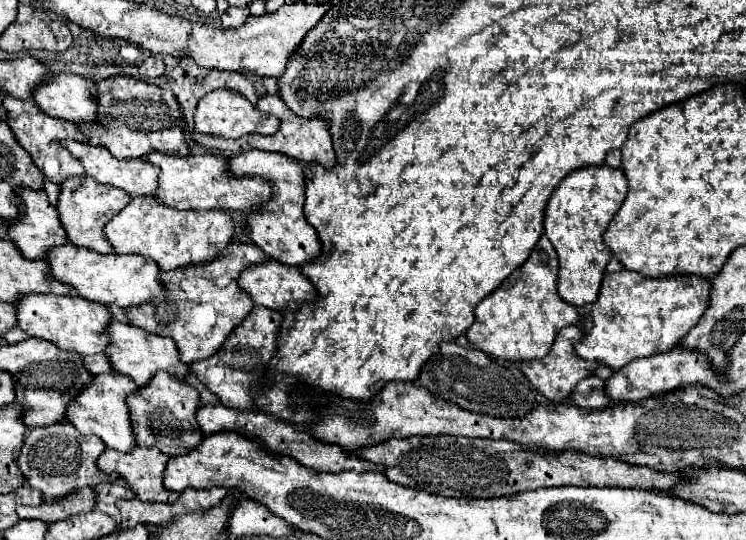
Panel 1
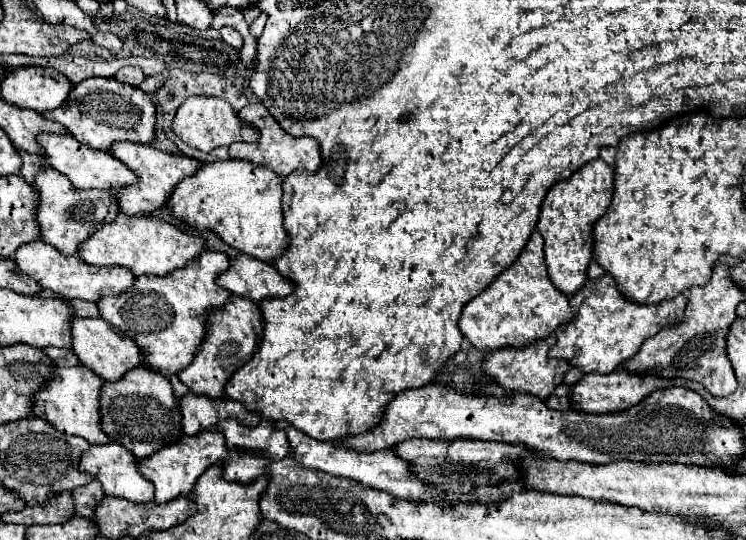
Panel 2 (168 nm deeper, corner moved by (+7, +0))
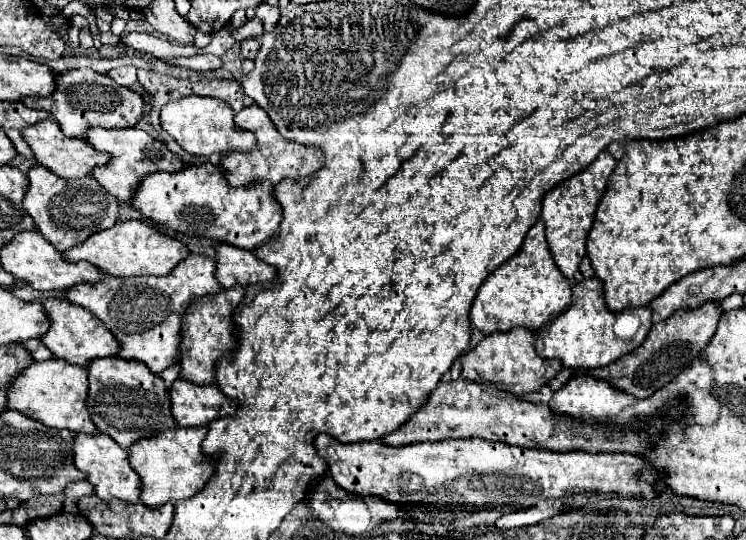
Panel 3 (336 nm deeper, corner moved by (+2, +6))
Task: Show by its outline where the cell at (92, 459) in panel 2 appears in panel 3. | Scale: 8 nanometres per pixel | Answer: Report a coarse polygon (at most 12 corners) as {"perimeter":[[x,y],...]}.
{"perimeter":[[76,433],[74,467],[100,499],[140,499],[128,451],[108,435]]}

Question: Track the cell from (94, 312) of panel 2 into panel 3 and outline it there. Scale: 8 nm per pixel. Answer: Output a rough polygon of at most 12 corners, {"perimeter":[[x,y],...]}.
{"perimeter":[[14,285],[18,299],[44,301],[64,297],[64,291],[34,291],[30,285]]}

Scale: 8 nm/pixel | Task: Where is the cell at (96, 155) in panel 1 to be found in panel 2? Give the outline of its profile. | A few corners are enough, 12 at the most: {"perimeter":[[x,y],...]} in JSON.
{"perimeter":[[37,135],[49,165],[79,189],[121,189],[137,175],[71,135]]}

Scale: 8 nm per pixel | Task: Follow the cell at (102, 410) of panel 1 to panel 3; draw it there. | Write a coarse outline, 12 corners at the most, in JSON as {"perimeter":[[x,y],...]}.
{"perimeter":[[32,363],[8,387],[10,409],[52,429],[96,433],[88,371]]}

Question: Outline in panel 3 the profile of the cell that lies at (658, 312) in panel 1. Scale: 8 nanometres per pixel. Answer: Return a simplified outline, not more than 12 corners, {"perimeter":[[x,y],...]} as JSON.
{"perimeter":[[602,281],[572,287],[572,305],[534,333],[546,359],[570,369],[604,367],[634,351],[652,311],[634,311],[634,339],[612,331]]}

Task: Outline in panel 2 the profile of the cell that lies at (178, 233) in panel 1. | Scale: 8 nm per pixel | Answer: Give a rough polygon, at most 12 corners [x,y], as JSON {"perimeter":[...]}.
{"perimeter":[[117,213],[79,245],[91,265],[169,275],[207,249],[149,215]]}

